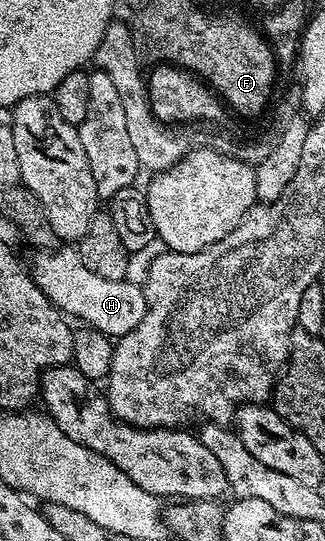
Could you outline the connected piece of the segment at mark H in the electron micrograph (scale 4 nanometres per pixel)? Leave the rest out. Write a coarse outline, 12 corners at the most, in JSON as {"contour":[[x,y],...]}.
{"contour":[[72,246],[30,275],[61,313],[113,338],[142,322],[139,283],[90,274]]}

